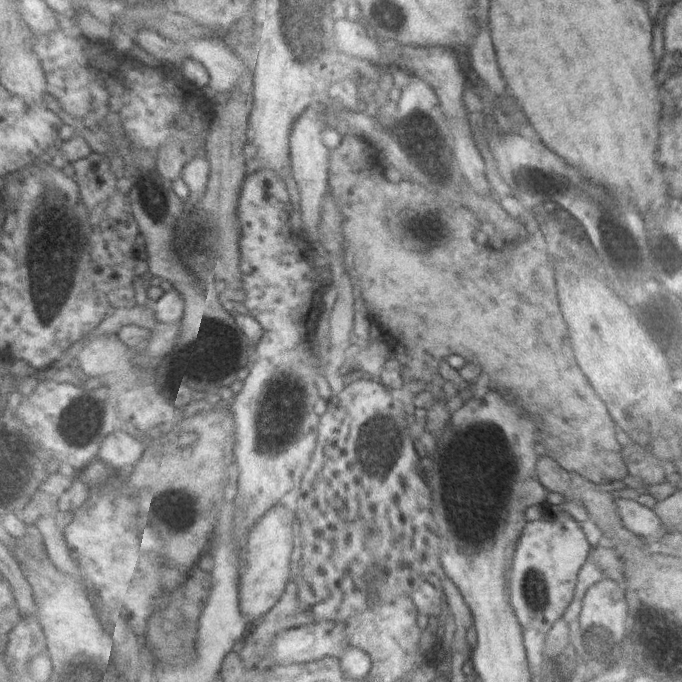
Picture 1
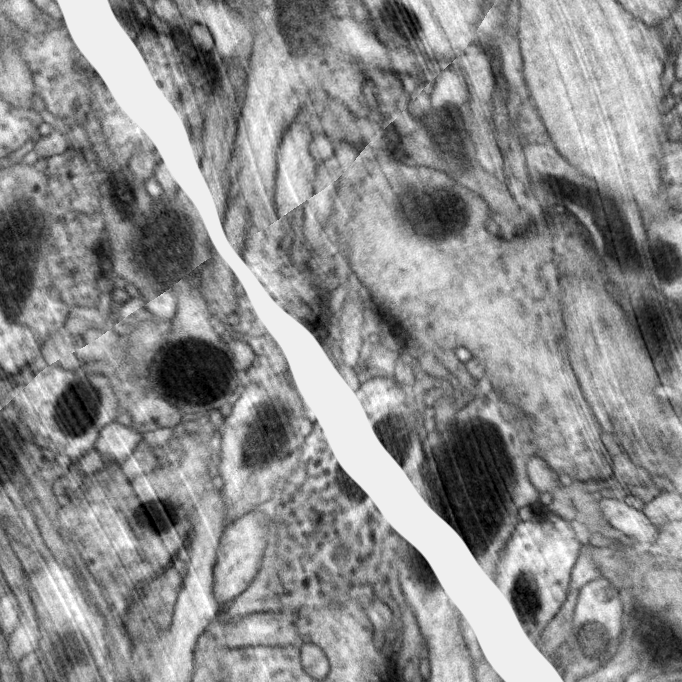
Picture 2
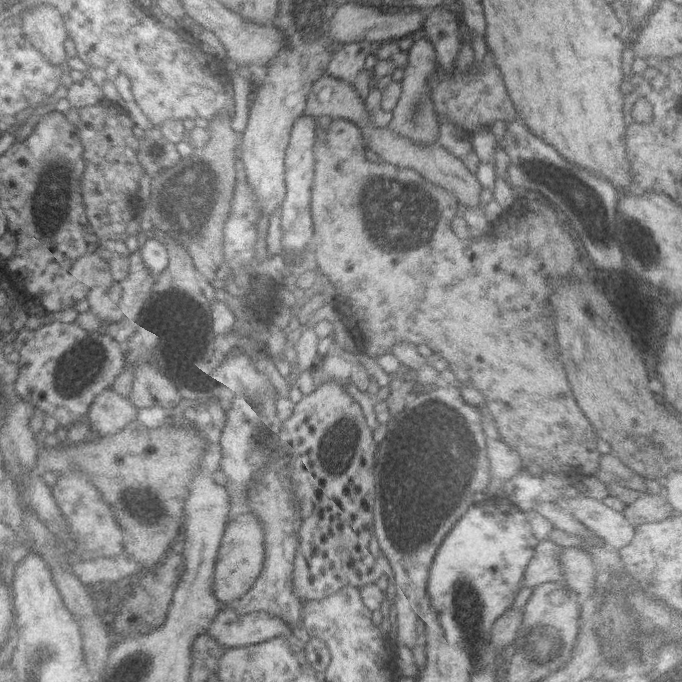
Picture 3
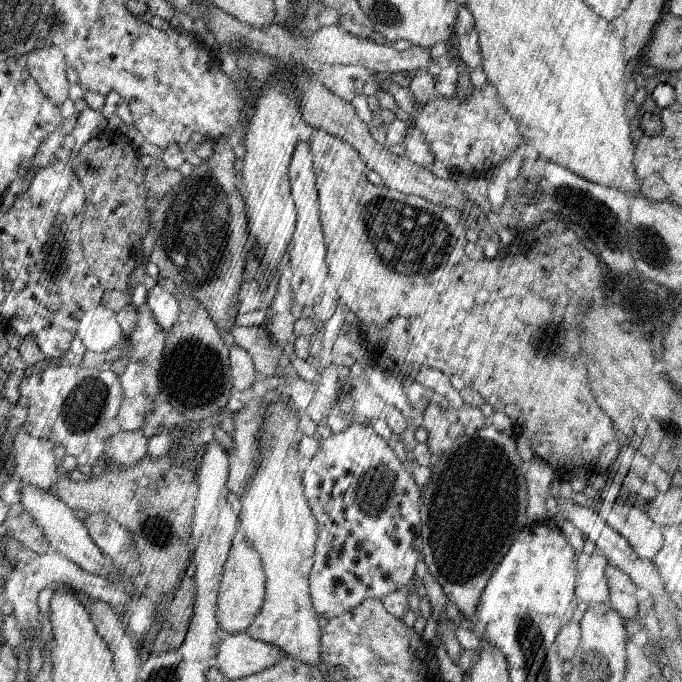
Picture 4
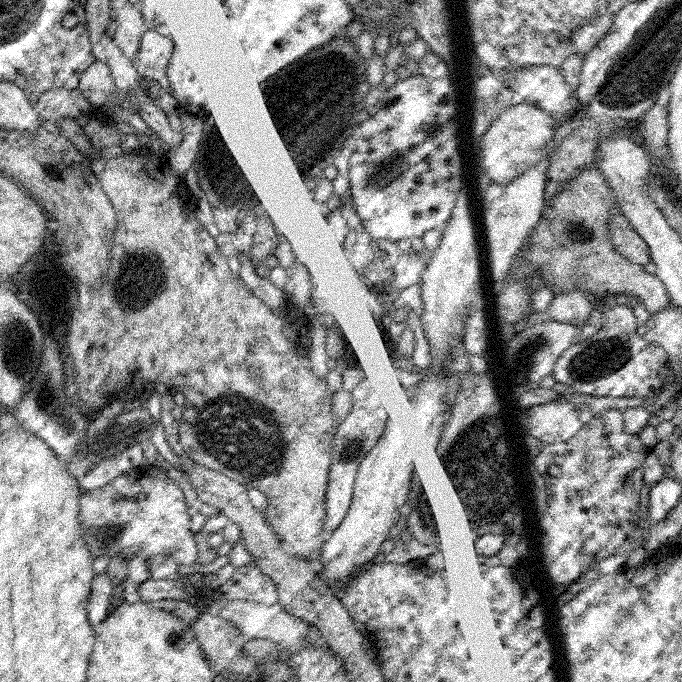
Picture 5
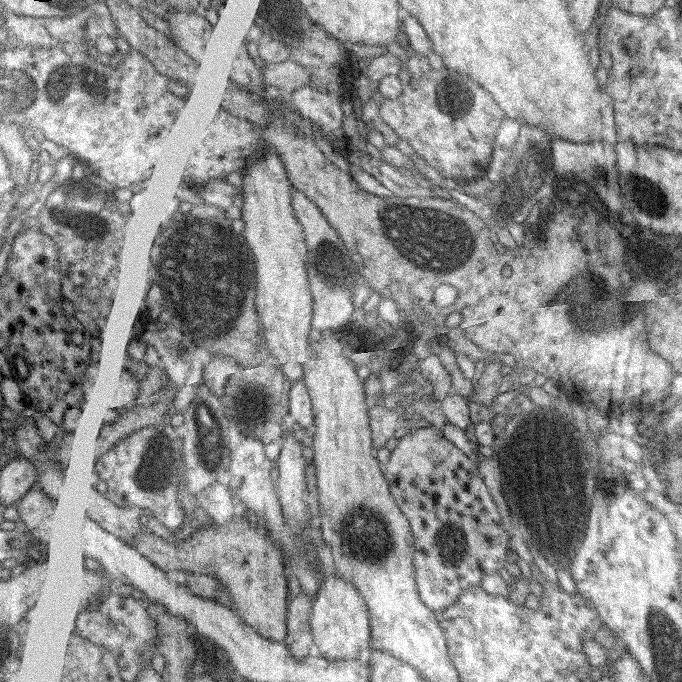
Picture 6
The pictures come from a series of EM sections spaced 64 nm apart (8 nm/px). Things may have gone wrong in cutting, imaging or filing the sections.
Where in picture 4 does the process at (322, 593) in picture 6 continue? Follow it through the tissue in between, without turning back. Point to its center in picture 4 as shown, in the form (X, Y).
(242, 591)

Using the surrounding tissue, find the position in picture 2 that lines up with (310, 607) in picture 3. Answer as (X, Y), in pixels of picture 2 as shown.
(303, 612)

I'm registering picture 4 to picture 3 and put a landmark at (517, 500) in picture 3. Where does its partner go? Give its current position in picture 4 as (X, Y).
(558, 516)

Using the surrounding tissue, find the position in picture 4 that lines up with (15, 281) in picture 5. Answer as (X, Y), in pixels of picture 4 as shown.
(672, 299)

